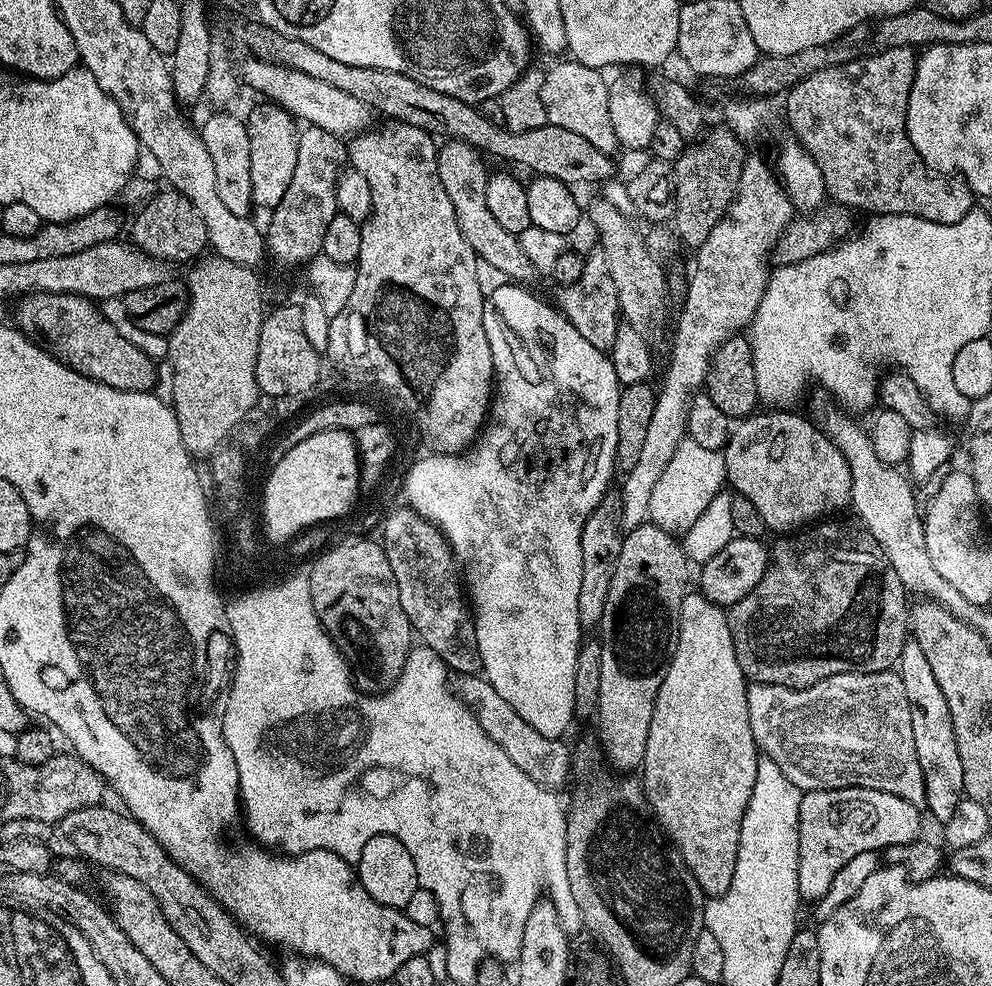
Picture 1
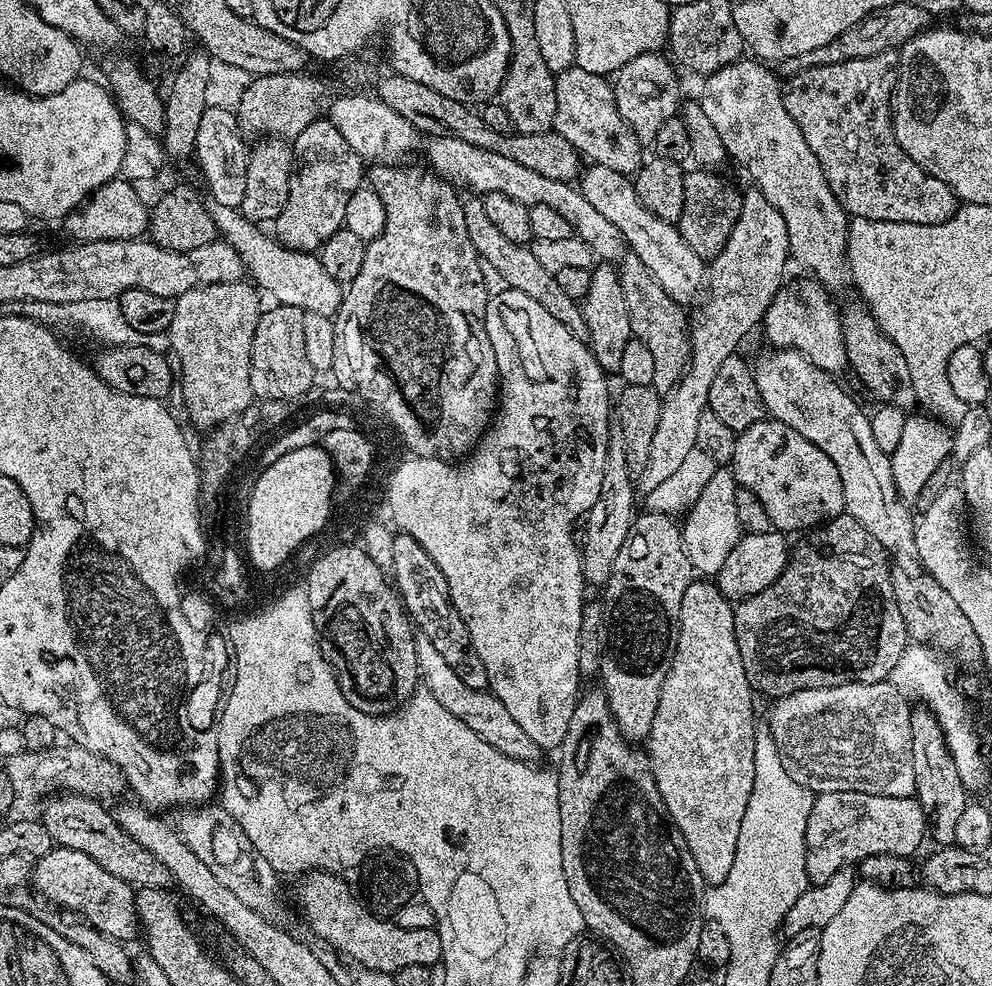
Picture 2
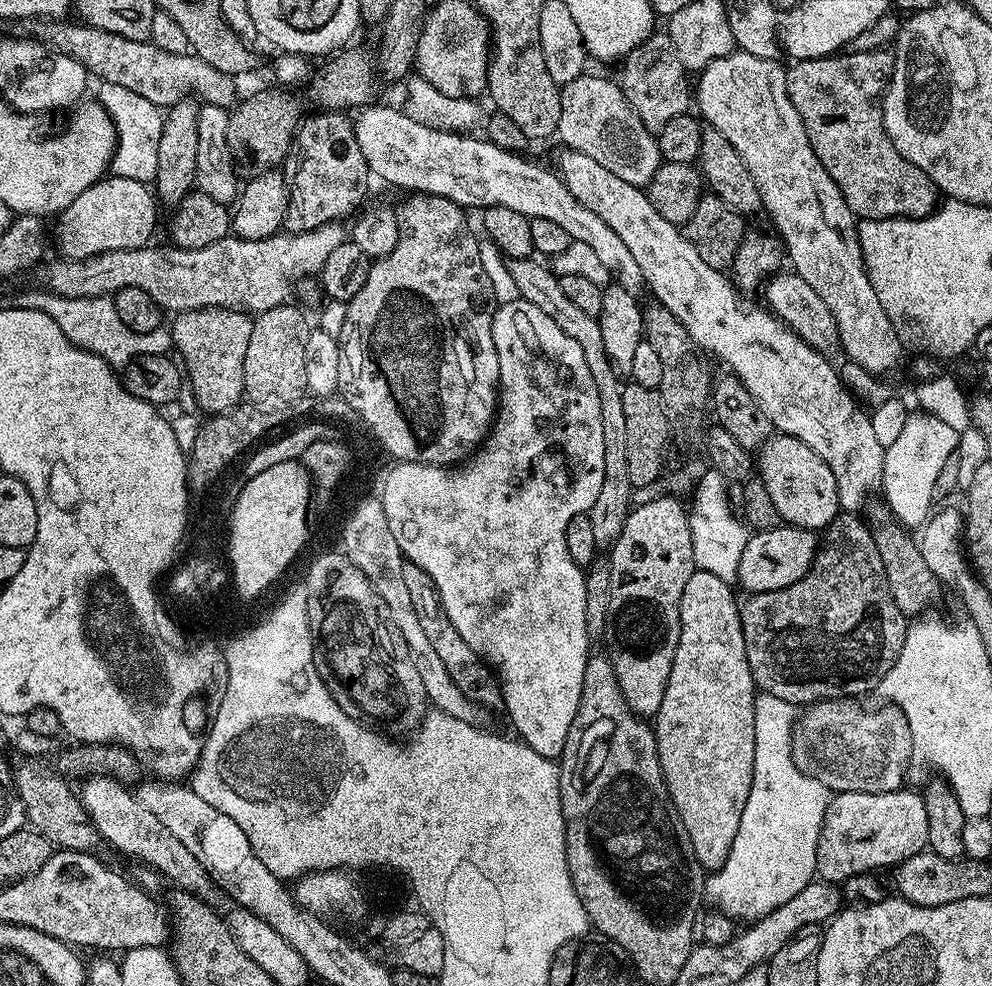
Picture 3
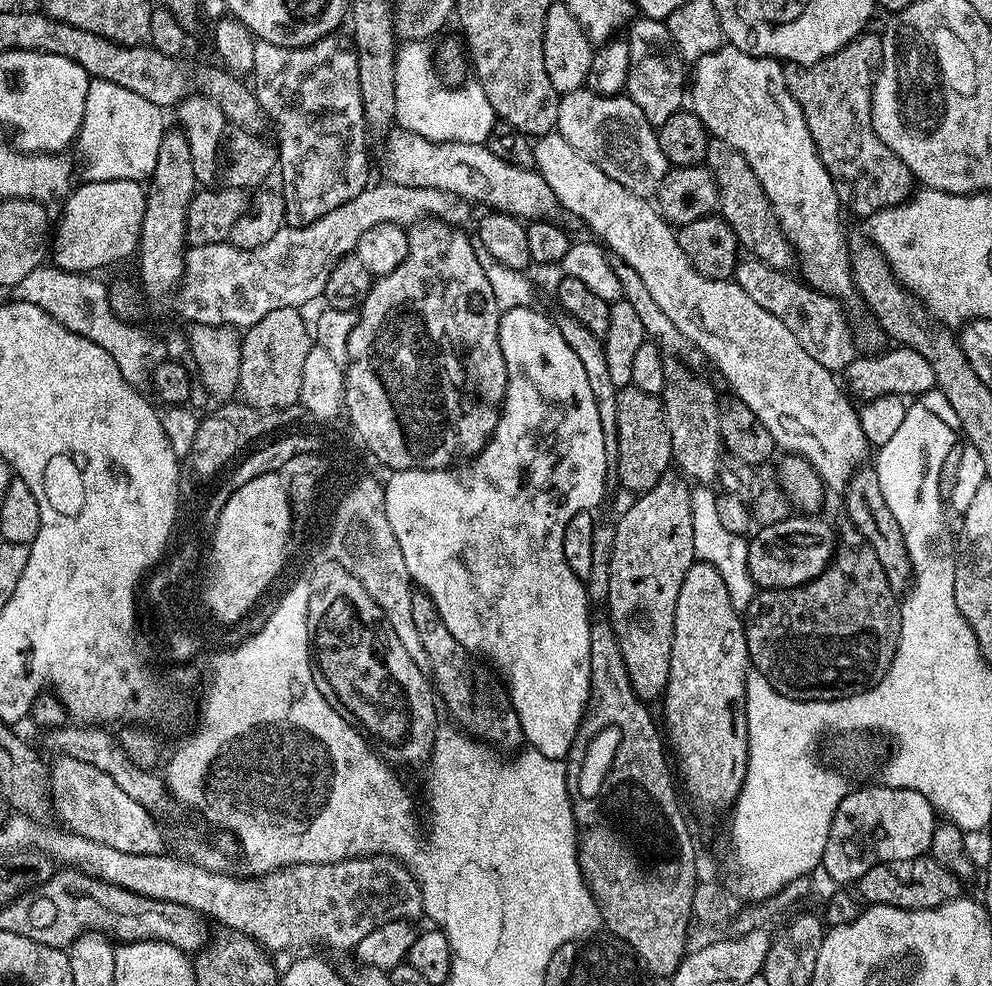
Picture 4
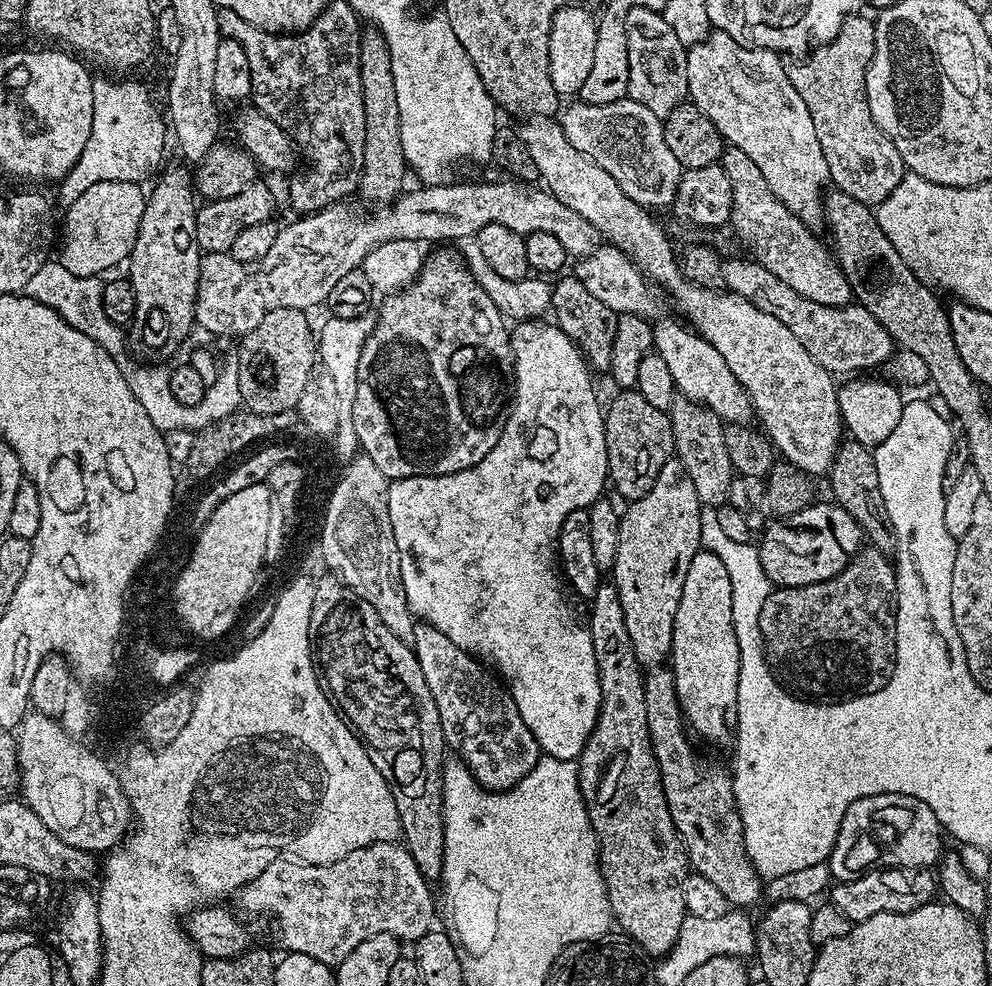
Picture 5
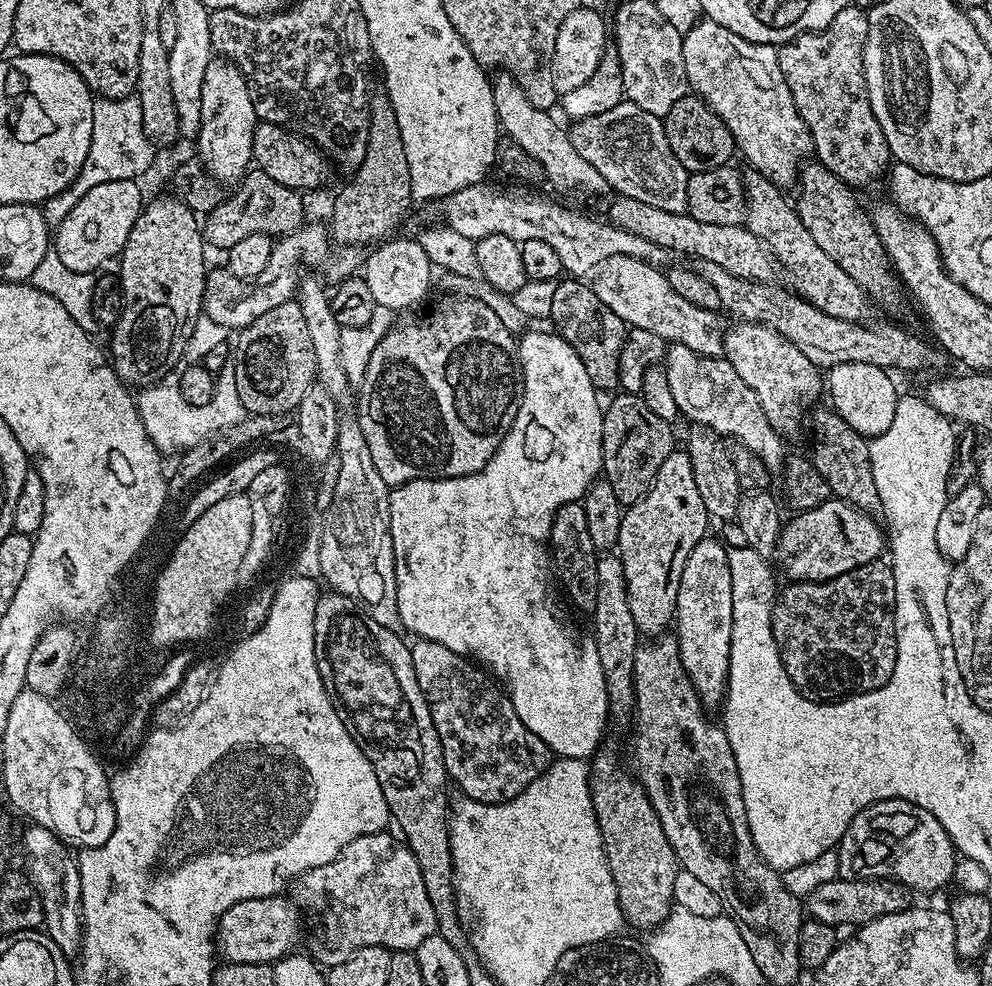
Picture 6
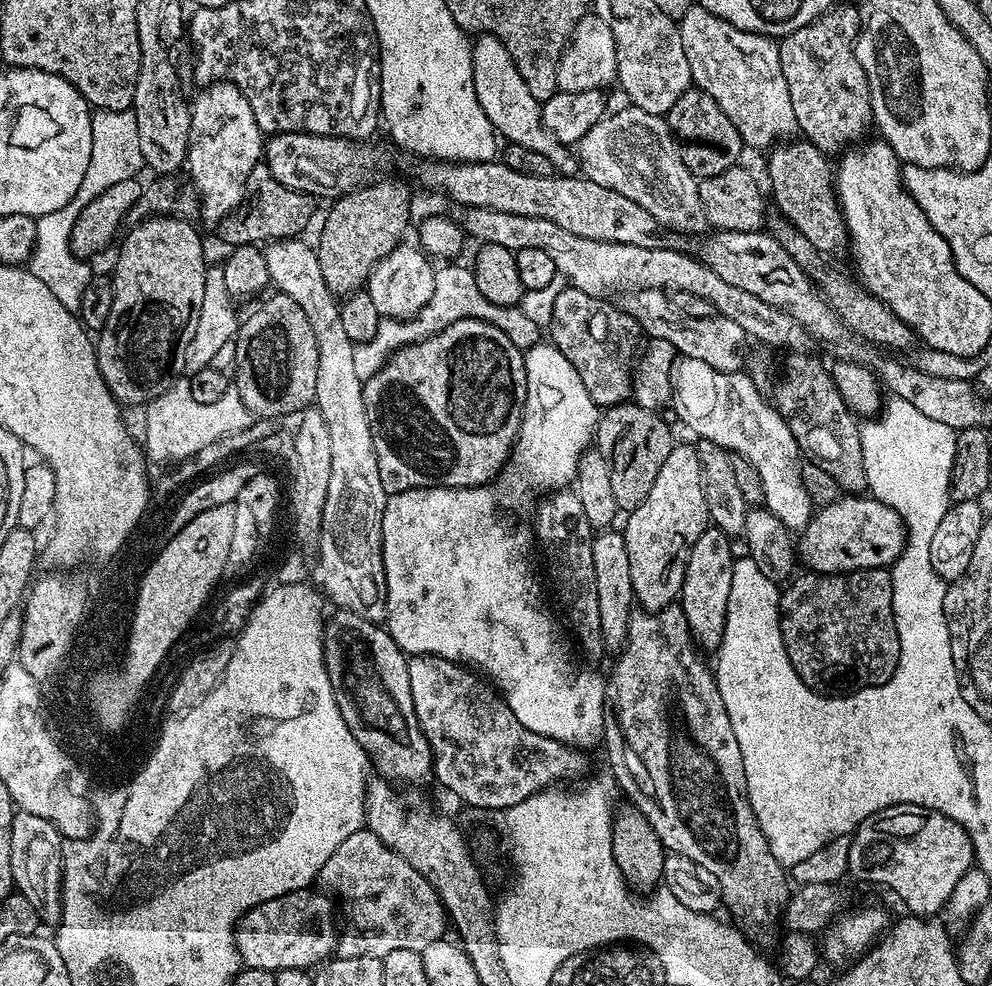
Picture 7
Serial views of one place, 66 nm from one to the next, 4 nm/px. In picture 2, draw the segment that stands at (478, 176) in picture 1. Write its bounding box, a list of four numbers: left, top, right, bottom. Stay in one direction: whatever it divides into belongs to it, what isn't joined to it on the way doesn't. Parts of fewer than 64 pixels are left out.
[460,195,588,337]

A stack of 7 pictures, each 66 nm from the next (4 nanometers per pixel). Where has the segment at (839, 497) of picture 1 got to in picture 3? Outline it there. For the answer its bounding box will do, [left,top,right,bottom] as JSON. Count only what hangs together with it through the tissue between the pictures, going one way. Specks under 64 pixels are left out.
[756,433,841,532]

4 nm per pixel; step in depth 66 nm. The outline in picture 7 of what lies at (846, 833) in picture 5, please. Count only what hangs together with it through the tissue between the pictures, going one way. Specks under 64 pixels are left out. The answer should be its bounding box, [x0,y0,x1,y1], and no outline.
[849,804,974,918]

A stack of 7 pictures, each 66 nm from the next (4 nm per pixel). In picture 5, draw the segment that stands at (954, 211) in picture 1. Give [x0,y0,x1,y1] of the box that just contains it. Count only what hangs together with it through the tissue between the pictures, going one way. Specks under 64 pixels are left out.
[787,14,906,206]

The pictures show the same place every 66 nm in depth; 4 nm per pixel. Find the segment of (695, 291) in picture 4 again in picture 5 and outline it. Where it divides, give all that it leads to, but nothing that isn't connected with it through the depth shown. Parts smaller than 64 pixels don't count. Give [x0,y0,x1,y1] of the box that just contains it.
[519,118,846,478]

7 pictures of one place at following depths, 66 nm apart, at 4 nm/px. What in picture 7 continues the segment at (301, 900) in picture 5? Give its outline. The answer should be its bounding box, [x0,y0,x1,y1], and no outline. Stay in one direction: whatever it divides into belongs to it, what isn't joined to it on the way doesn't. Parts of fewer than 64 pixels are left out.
[318,826,450,958]

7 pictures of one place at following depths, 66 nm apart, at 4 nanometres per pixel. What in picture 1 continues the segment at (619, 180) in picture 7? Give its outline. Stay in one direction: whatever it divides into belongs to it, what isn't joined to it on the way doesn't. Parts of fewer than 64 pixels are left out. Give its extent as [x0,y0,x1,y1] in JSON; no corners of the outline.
[542,58,618,153]

